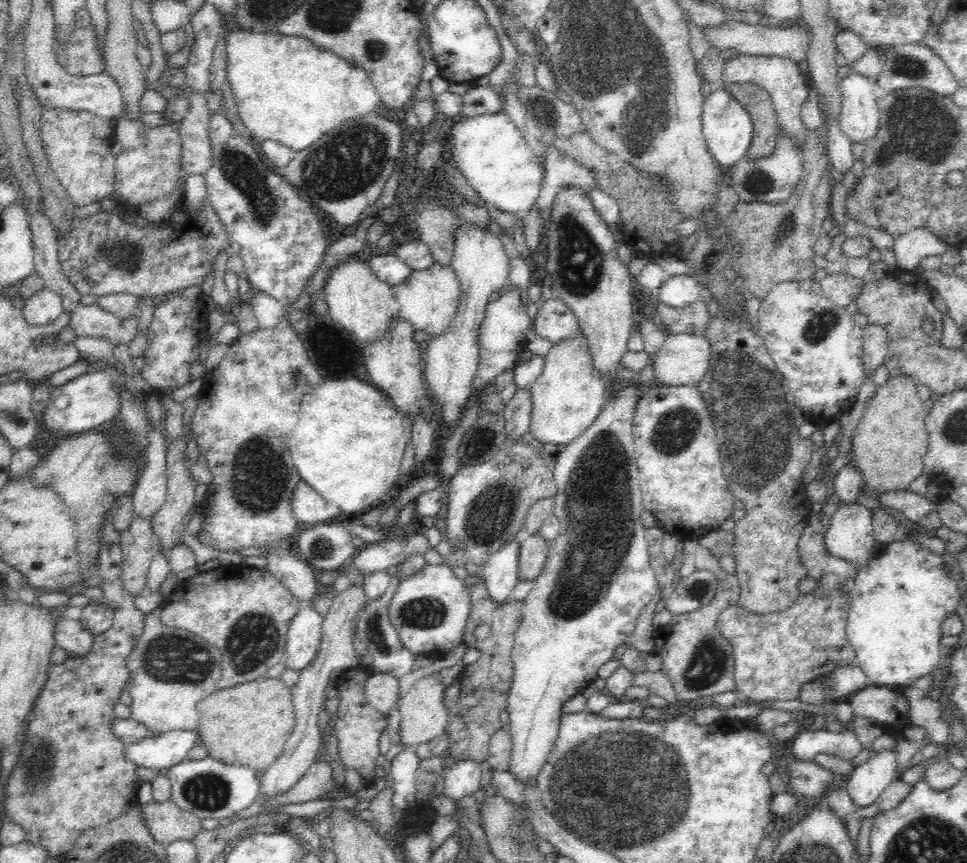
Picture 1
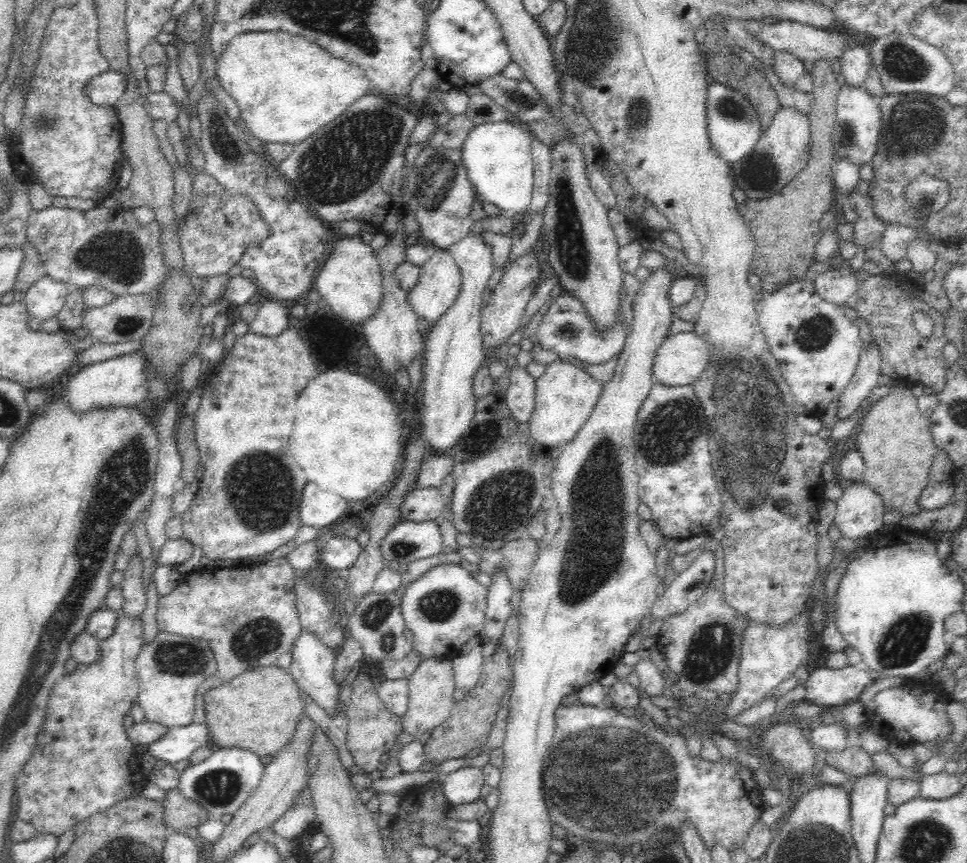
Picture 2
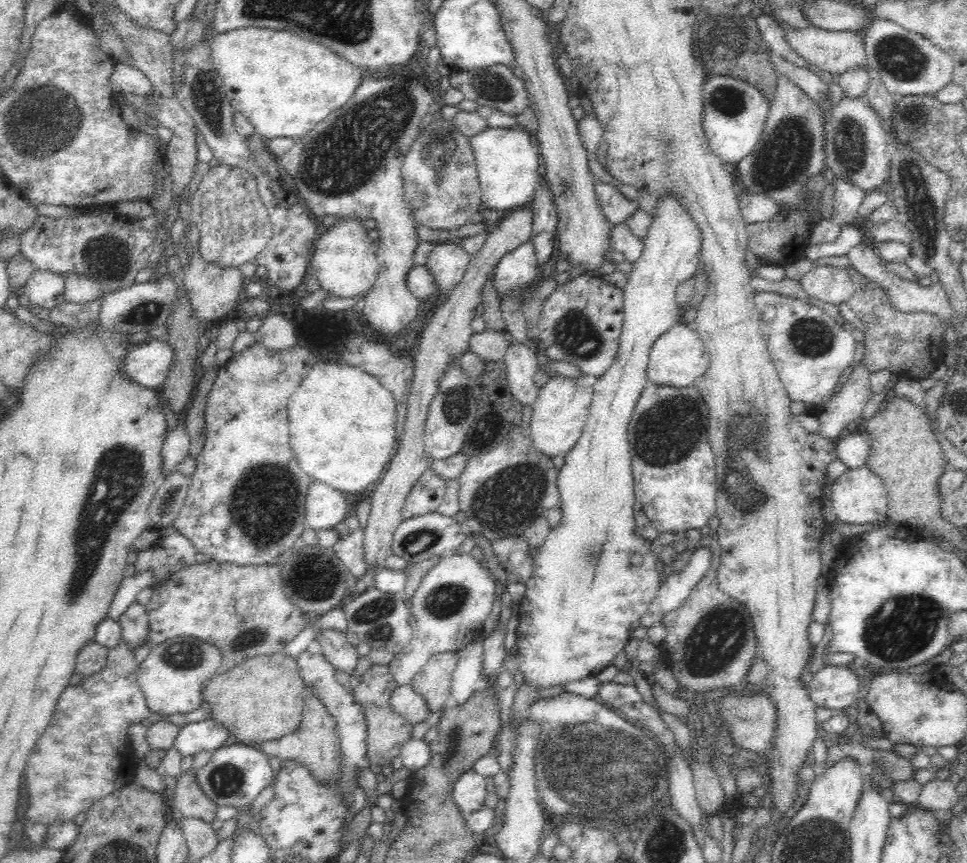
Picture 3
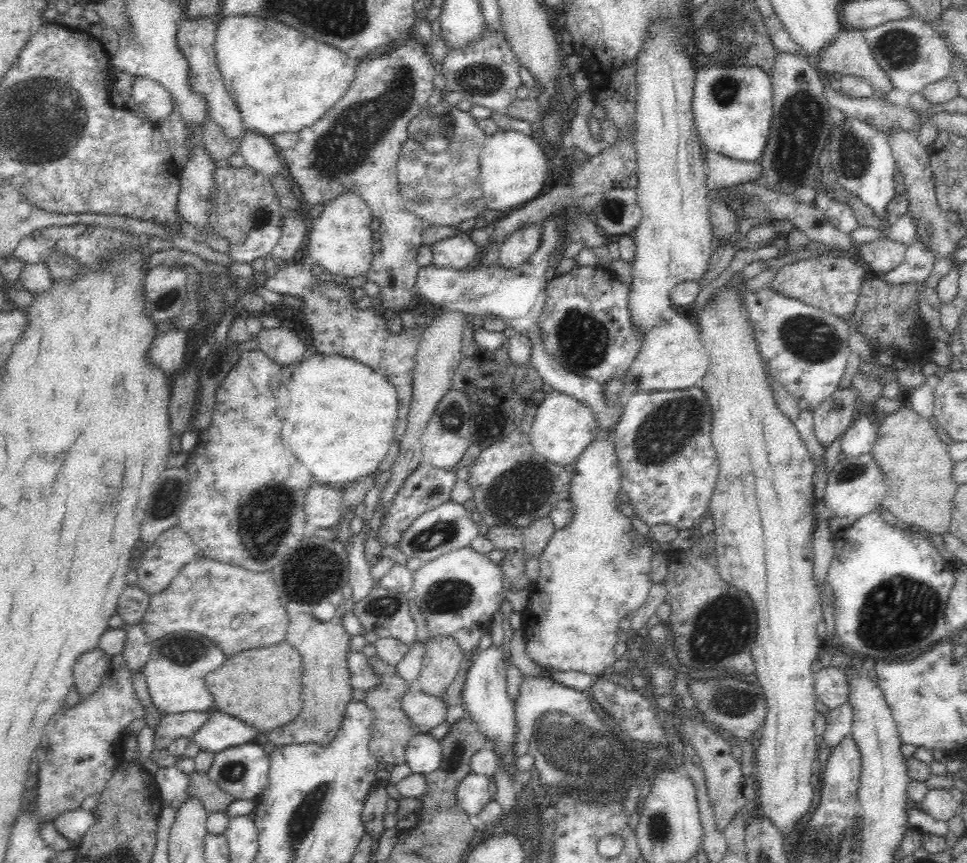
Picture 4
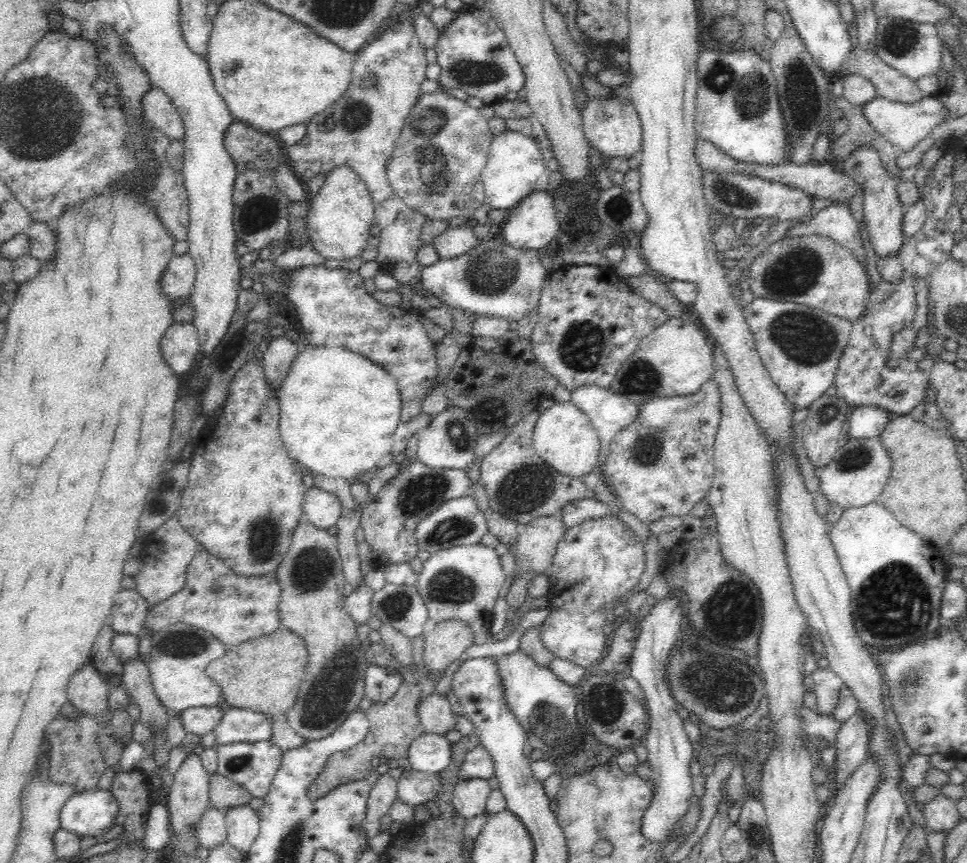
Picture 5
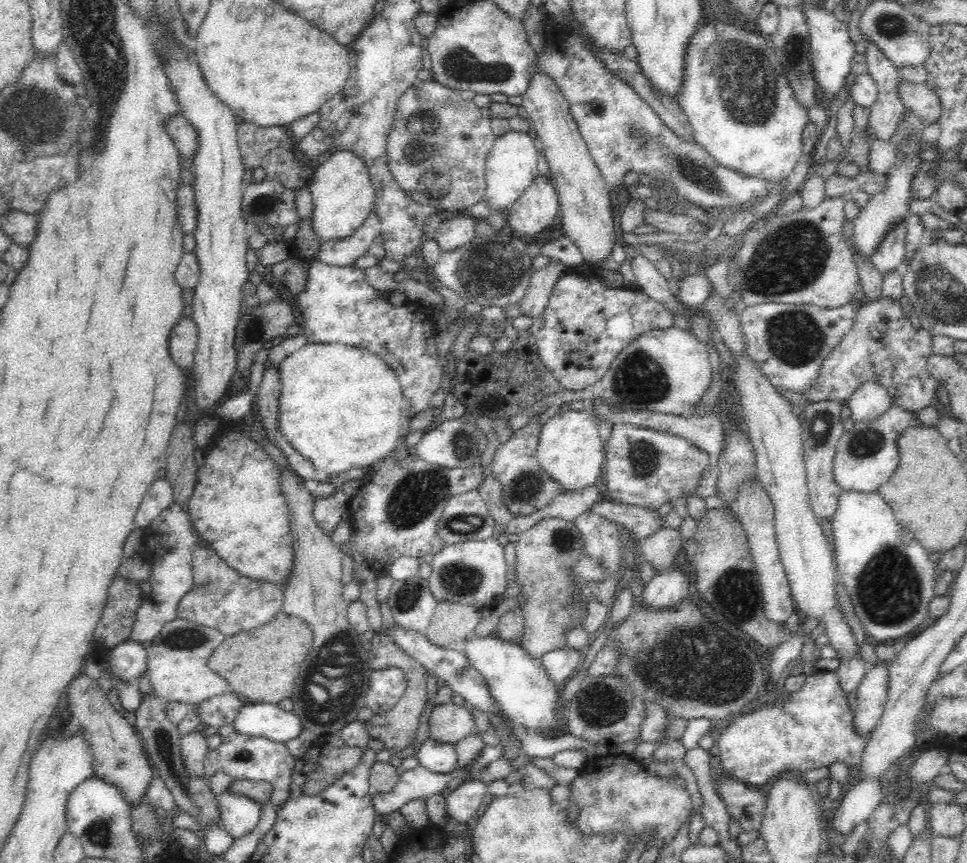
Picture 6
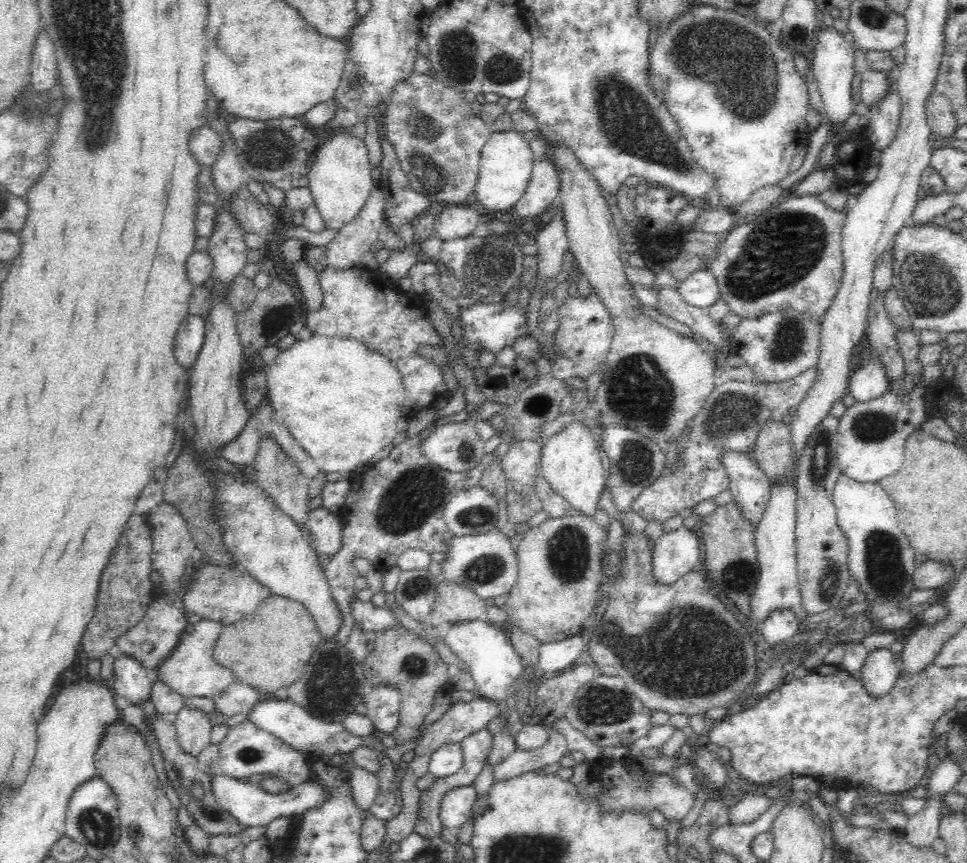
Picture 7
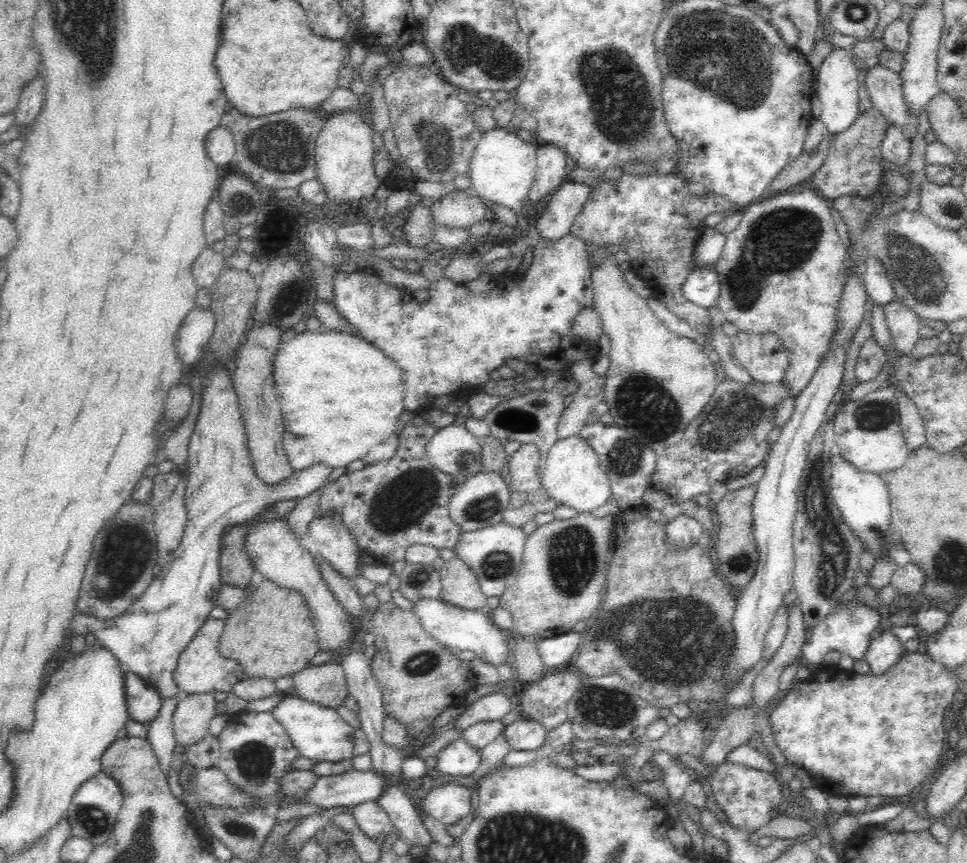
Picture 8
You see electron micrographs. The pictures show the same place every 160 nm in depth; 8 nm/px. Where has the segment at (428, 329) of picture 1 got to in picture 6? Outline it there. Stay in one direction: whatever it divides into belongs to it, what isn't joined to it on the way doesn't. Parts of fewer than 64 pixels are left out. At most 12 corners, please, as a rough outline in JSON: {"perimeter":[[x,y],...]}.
{"perimeter":[[458,213],[434,238],[446,252],[472,242],[477,218]]}

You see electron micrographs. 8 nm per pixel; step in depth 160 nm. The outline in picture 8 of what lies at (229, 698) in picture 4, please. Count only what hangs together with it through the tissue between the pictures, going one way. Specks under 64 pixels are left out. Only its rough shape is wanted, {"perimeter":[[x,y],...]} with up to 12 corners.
{"perimeter":[[263,579],[218,646],[243,677],[294,676],[321,651],[306,599]]}

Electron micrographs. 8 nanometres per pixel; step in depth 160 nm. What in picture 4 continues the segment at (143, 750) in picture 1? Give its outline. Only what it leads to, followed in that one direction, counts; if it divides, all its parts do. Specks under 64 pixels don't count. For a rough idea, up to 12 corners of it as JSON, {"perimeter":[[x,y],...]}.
{"perimeter":[[215,711],[186,739],[217,753],[250,742],[256,727]]}

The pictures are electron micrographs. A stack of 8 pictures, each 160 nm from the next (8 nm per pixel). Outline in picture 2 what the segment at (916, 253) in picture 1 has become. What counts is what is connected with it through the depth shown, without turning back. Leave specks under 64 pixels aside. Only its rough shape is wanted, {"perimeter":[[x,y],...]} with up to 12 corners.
{"perimeter":[[890,223],[878,248],[896,262],[906,257],[908,243],[923,242],[914,228]]}

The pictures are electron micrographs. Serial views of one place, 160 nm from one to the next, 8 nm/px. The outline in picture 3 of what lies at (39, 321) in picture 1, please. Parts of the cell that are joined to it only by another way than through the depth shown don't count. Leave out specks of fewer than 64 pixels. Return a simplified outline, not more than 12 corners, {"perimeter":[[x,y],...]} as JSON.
{"perimeter":[[34,271],[23,290],[50,310],[66,301],[64,277]]}

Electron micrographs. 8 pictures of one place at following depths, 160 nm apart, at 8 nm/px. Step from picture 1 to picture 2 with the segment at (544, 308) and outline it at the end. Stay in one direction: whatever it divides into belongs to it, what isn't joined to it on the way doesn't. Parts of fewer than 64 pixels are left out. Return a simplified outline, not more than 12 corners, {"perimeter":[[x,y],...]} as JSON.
{"perimeter":[[562,292],[540,319],[542,348],[588,366],[620,354],[623,317],[596,329]]}

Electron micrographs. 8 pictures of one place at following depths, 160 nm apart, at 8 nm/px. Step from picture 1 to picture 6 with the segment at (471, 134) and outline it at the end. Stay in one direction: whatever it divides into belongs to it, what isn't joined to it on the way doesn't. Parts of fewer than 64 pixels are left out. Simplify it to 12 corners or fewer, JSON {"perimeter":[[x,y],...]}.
{"perimeter":[[496,136],[485,160],[485,200],[508,208],[539,176],[534,139]]}

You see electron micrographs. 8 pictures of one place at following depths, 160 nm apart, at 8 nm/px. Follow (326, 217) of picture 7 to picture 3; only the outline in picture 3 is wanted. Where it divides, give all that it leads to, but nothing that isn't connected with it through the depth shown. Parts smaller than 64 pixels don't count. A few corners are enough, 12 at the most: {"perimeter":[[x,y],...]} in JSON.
{"perimeter":[[342,217],[315,240],[309,272],[338,298],[364,299],[376,243]]}

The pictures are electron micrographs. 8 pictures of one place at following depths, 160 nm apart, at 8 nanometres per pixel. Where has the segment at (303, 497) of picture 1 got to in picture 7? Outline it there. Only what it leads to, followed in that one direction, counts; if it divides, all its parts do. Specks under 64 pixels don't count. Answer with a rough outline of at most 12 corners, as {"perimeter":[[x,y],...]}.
{"perimeter":[[320,506],[306,524],[311,546],[334,556],[342,544],[338,514]]}

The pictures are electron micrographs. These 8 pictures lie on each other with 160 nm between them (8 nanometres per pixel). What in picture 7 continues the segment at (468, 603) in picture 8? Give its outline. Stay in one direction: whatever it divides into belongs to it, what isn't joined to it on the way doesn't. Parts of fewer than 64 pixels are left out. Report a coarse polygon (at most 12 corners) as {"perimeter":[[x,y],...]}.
{"perimeter":[[442,581],[428,623],[442,629],[487,621],[488,603],[462,585]]}

